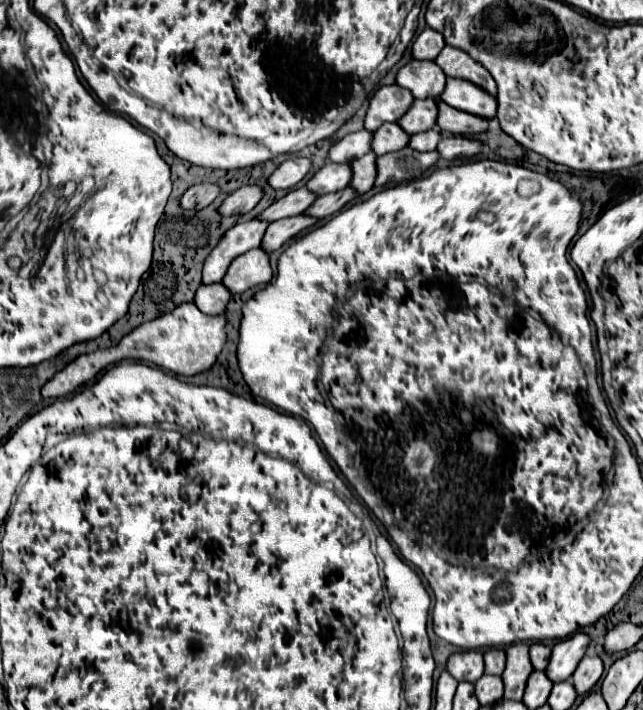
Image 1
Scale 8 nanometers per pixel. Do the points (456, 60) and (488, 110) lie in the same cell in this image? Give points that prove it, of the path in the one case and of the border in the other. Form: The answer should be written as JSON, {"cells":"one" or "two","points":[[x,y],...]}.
{"cells":"two","points":[[447,78],[453,77],[458,79],[467,79],[469,82],[475,83],[477,86],[480,86],[481,90],[486,90],[489,94],[497,95]]}

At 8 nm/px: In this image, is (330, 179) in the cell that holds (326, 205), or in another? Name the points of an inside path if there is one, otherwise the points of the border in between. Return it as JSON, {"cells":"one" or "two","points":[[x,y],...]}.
{"cells":"two","points":[[319,196],[328,193],[333,193],[334,191],[339,191],[344,187],[350,186]]}

